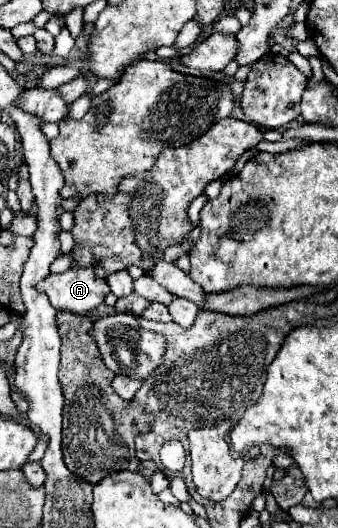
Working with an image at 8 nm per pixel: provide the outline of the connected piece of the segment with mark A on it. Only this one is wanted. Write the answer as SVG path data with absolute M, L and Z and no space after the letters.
M68 269L62 275L48 275L44 281L37 284L37 289L47 295L53 306L58 305L58 311L70 311L76 315L88 315L94 307L104 303L104 297L110 293L104 279L94 275L94 269Z

